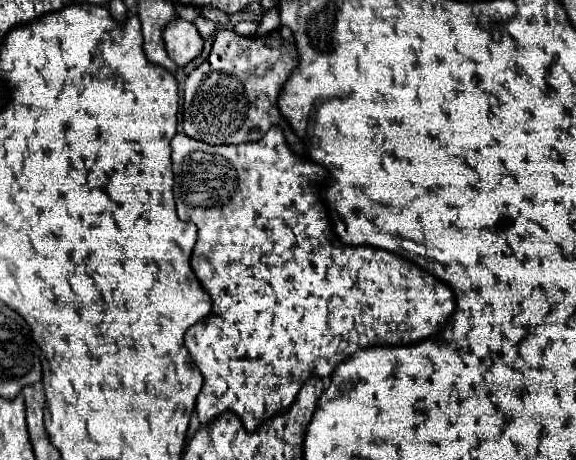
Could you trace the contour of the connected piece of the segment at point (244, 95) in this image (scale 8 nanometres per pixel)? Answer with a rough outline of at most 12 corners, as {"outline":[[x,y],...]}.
{"outline":[[287,26],[217,30],[187,76],[183,132],[261,140],[273,124],[305,156],[277,104],[299,64]]}

